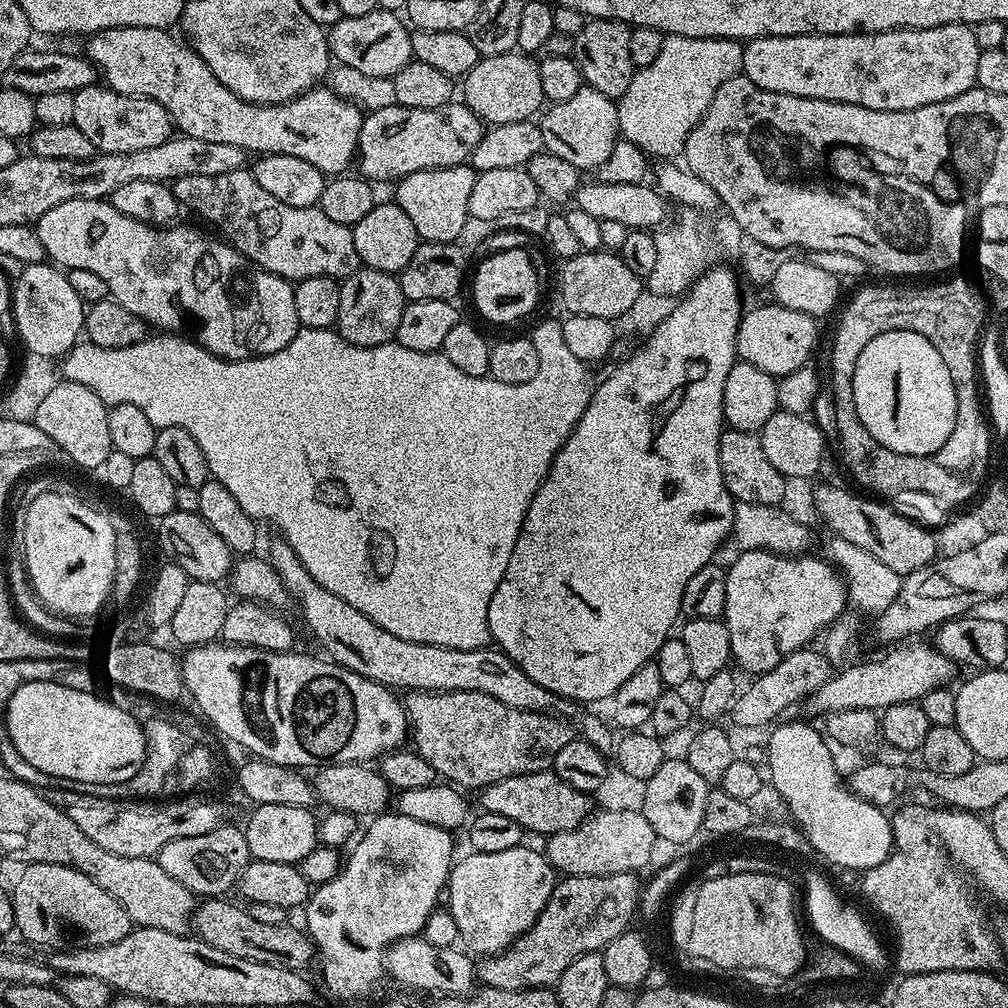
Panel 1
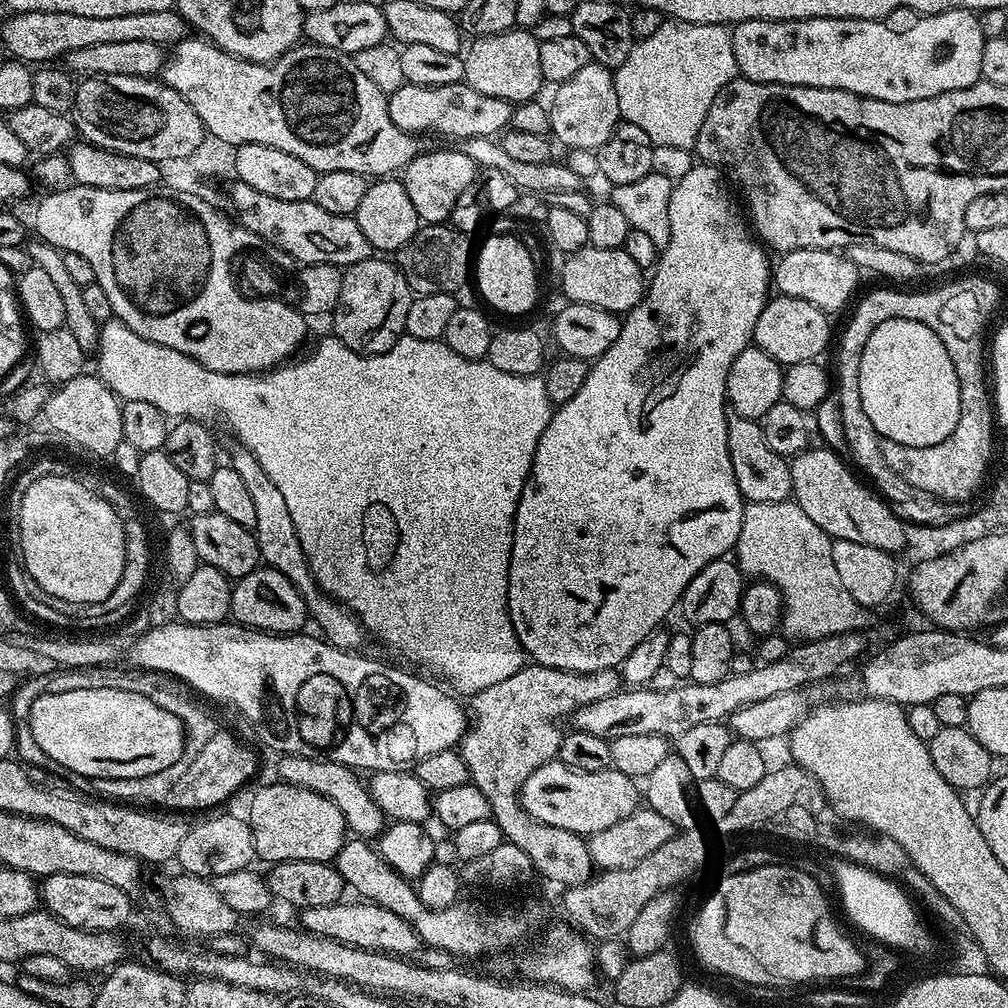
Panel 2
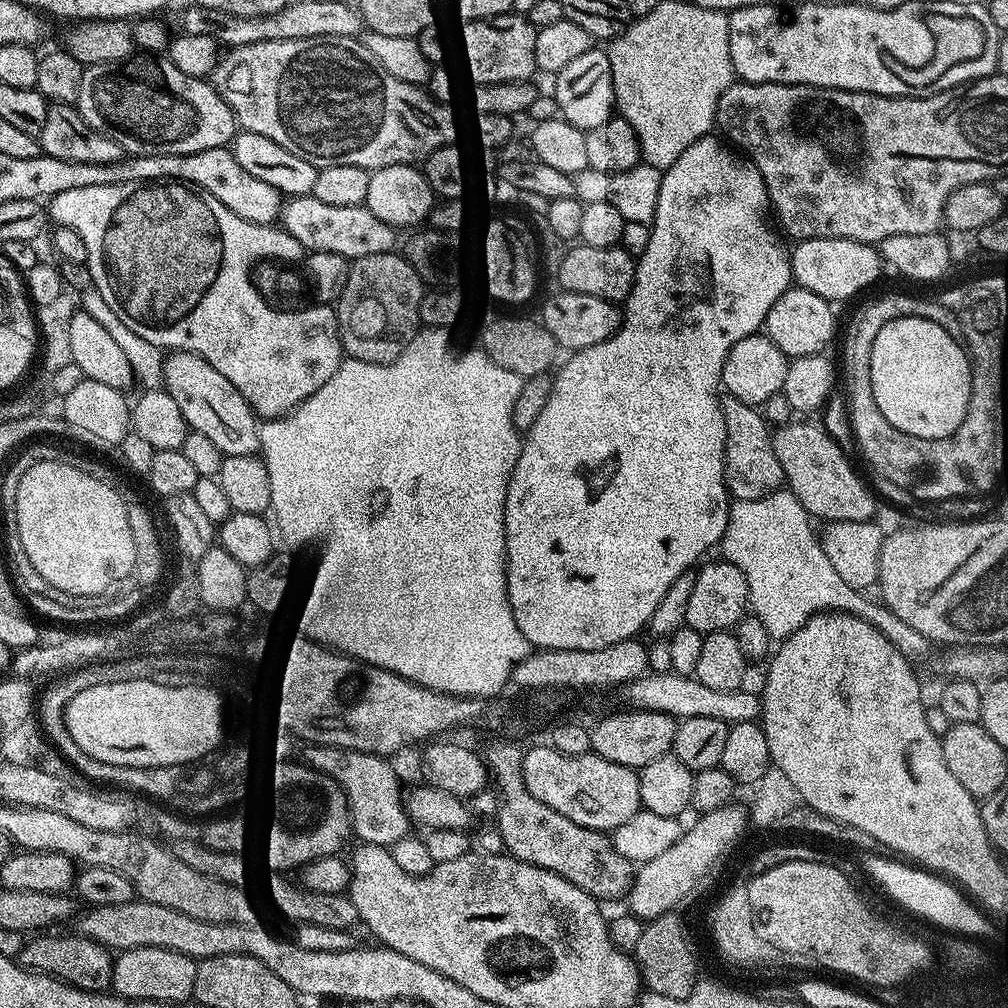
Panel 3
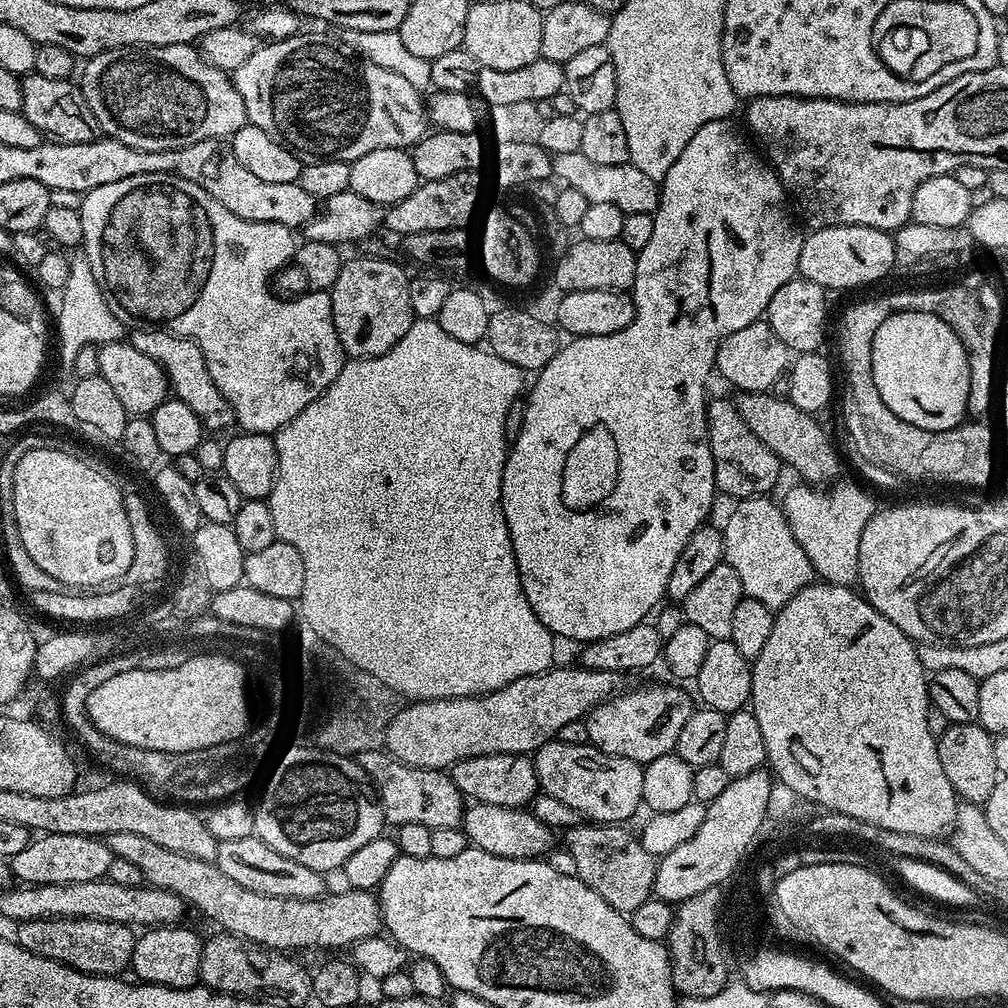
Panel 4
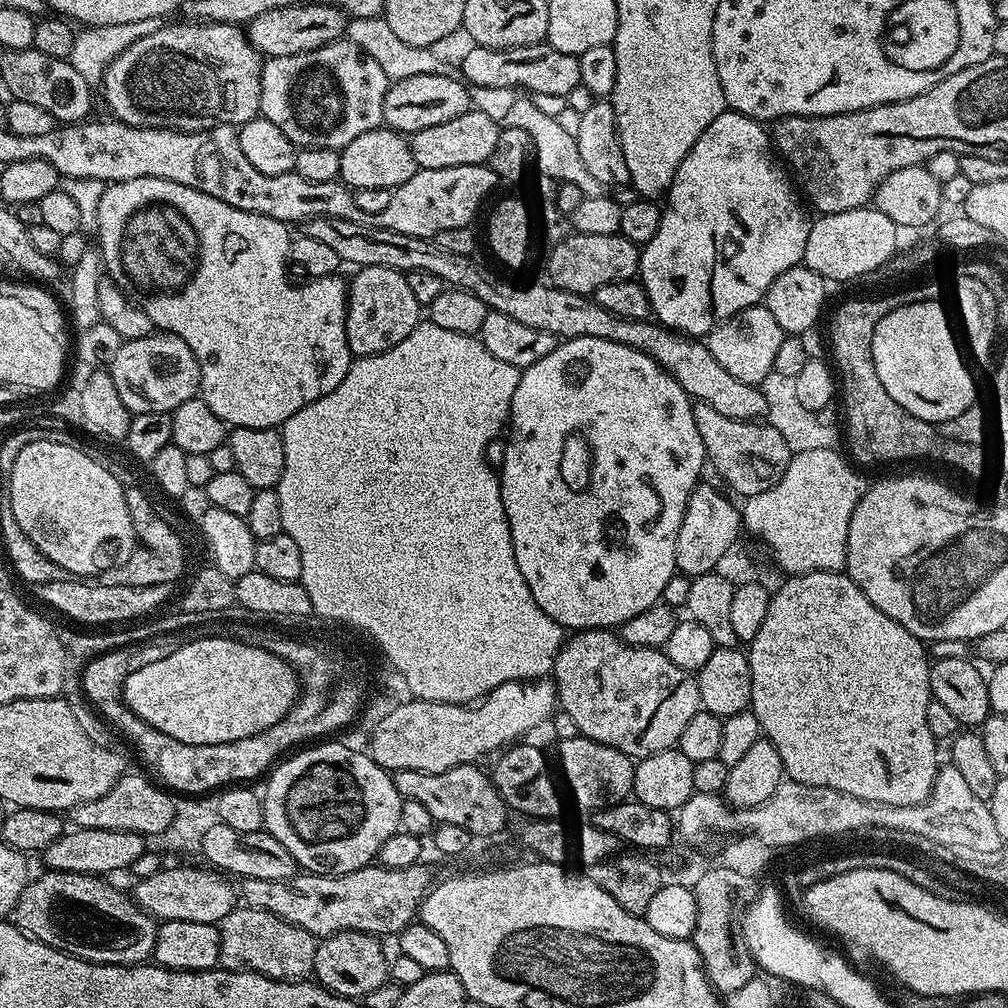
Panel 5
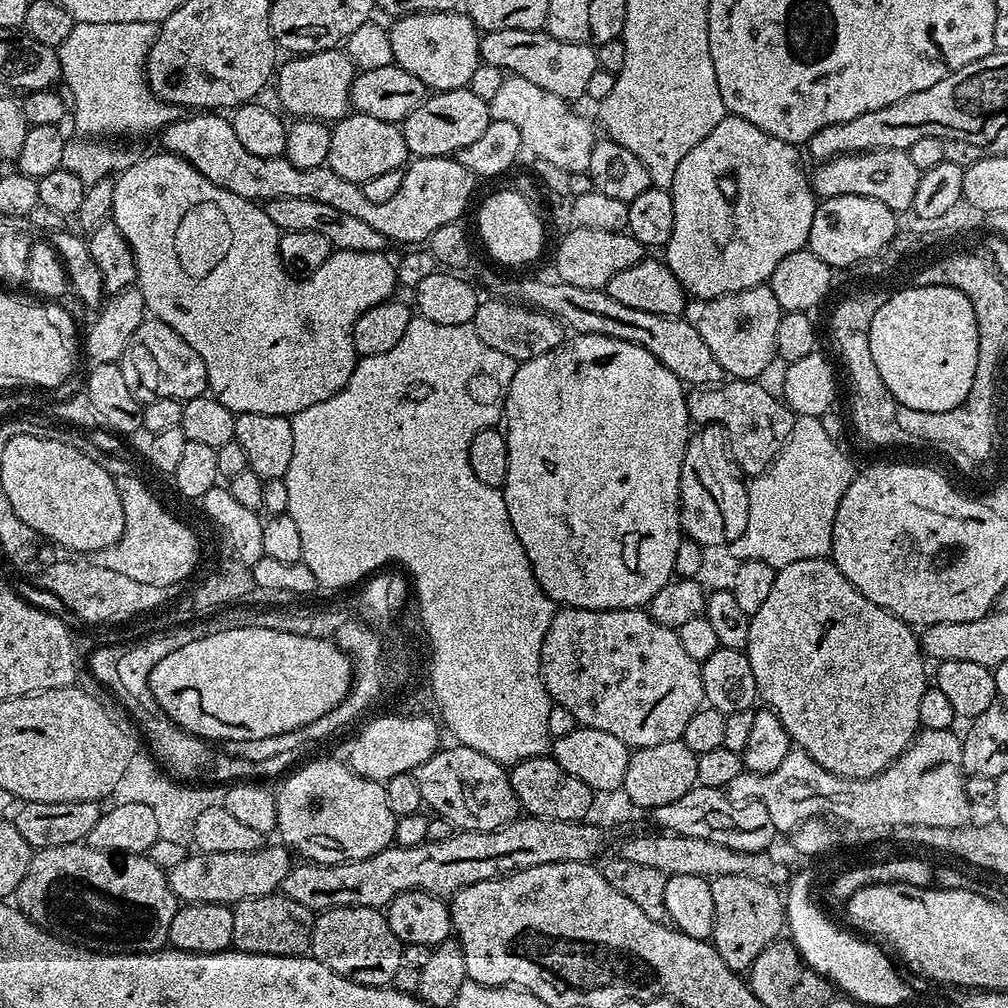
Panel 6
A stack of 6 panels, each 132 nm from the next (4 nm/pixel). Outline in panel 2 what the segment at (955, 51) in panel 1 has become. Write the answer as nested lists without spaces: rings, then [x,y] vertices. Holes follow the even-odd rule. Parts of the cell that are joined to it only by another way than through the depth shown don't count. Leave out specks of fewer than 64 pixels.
[[[967,8],[933,12],[916,18],[909,28],[891,28],[884,20],[806,18],[747,20],[731,29],[737,73],[759,84],[793,84],[850,90],[882,102],[910,102],[965,88],[981,79],[984,35],[979,15]]]

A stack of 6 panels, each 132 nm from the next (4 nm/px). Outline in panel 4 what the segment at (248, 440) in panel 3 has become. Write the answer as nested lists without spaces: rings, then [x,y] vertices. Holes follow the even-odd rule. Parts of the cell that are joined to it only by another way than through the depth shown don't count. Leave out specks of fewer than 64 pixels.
[[[144,326],[141,332],[131,333],[130,343],[133,348],[149,355],[155,360],[168,377],[168,383],[175,399],[186,402],[194,414],[198,414],[200,423],[212,434],[220,434],[223,428],[233,427],[236,424],[236,410],[233,408],[224,391],[214,382],[210,370],[206,366],[206,358],[195,340],[189,340],[182,336],[175,336],[172,332],[157,330],[152,326]]]

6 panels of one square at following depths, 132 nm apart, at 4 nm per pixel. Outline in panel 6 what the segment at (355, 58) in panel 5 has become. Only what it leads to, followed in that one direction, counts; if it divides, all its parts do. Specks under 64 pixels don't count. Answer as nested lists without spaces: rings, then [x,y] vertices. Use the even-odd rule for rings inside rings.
[[[339,47],[328,48],[324,52],[309,52],[297,55],[295,58],[288,58],[288,61],[279,65],[274,76],[274,88],[276,84],[276,96],[280,99],[279,107],[285,113],[289,112],[289,117],[303,118],[306,120],[322,120],[325,122],[335,122],[344,119],[350,112],[350,101],[352,98],[352,83],[356,78],[358,69],[353,64],[347,51]]]

